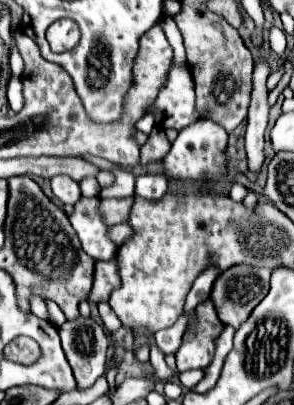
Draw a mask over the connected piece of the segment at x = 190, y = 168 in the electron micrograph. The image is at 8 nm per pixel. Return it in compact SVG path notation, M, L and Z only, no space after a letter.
M204 118L198 120L184 130L180 130L178 138L172 144L172 150L164 158L166 166L166 176L174 180L192 180L192 182L204 182L204 180L218 180L226 168L226 142L228 142L228 132L220 128L220 124Z

